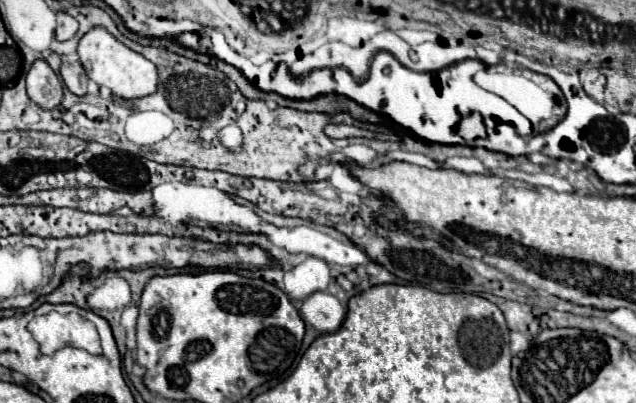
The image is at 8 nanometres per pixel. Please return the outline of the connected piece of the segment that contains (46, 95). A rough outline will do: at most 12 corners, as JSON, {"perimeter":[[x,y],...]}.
{"perimeter":[[45,60],[27,72],[27,94],[43,110],[63,102],[63,86]]}

